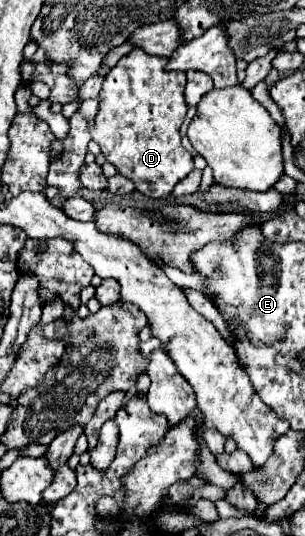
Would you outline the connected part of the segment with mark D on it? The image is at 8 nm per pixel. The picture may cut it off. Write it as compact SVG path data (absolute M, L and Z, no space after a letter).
M133 49L119 59L99 93L101 107L91 133L117 173L131 179L135 189L151 199L167 197L173 187L193 171L191 153L181 147L179 135L187 113L183 97L187 79L181 71L165 71L165 65L167 57L147 55L143 49Z

